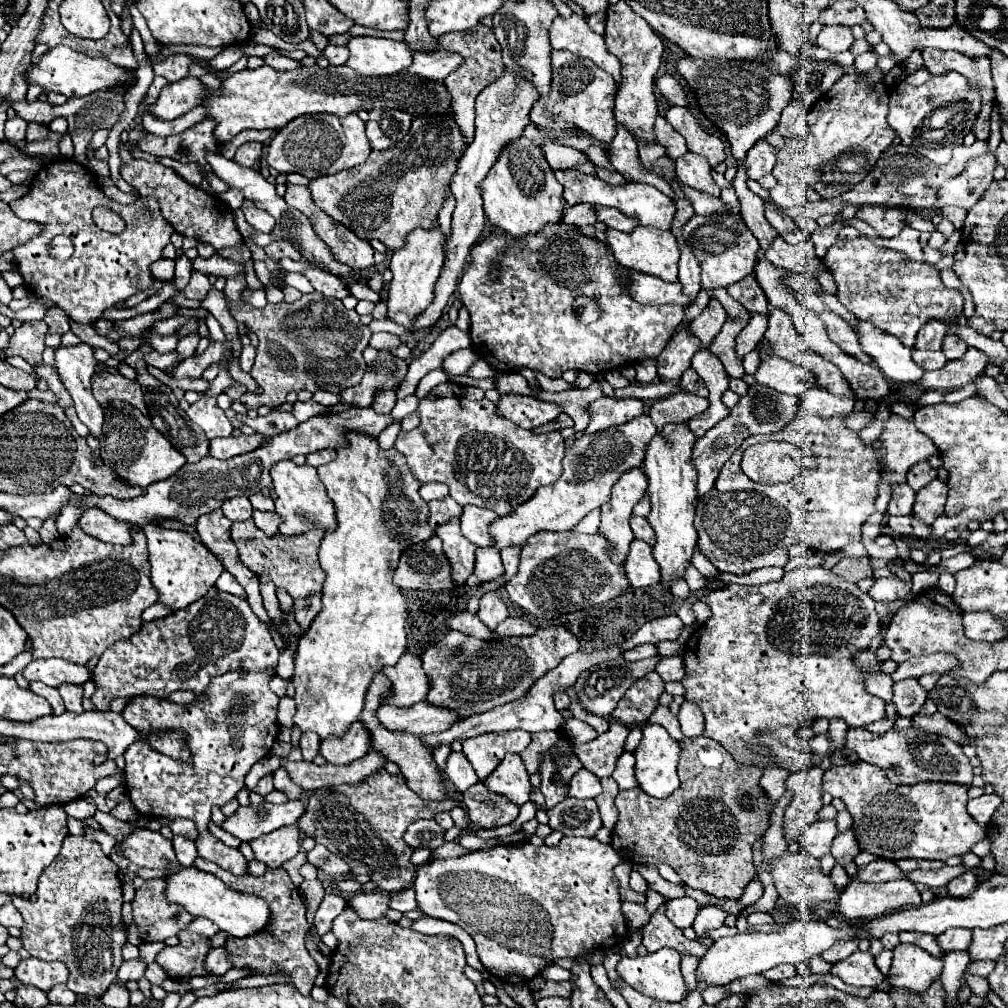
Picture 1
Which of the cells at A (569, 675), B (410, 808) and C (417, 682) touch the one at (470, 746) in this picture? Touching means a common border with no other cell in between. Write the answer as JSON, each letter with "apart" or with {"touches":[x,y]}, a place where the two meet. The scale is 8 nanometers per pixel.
{"A":{"touches":[498,732]},"B":"apart","C":"apart"}

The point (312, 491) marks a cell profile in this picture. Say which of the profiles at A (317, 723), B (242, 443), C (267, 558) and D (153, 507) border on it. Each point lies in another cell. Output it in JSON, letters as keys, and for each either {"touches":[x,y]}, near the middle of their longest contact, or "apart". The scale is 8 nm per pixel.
{"A":{"touches":[330,500]},"B":"apart","C":{"touches":[303,532]},"D":{"touches":[273,466]}}

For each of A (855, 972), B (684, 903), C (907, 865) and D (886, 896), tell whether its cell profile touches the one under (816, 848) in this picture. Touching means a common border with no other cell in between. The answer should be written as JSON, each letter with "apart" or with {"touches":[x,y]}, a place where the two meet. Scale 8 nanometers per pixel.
{"A":"apart","B":"apart","C":"apart","D":"apart"}

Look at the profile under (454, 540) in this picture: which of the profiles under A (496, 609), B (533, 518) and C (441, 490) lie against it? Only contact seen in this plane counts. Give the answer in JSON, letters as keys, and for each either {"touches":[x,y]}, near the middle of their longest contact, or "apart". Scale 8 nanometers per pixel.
{"A":"apart","B":"apart","C":"apart"}

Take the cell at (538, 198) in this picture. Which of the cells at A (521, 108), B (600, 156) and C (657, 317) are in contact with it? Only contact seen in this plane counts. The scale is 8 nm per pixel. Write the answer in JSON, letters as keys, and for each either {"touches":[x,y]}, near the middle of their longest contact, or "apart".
{"A":{"touches":[488,173]},"B":"apart","C":{"touches":[532,233]}}

